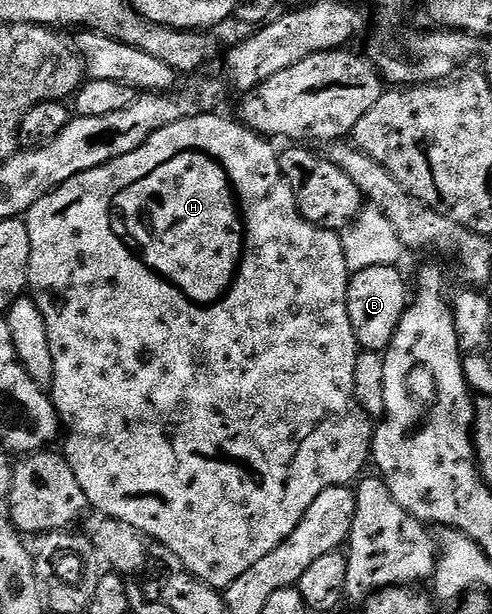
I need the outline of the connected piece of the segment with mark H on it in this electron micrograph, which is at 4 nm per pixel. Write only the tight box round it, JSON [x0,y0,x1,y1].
[24,111,375,591]

